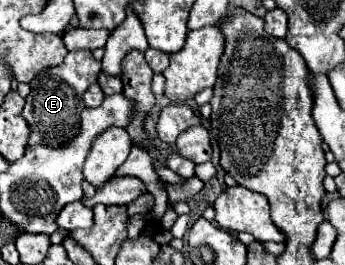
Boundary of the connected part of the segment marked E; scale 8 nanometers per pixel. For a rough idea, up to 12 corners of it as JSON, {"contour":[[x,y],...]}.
{"contour":[[92,51],[32,79],[22,111],[28,145],[64,145],[80,131],[96,83]]}

